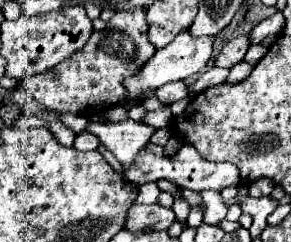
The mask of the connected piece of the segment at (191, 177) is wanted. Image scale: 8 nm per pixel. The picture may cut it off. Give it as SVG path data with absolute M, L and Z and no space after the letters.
M183 143L183 147L169 159L169 157L157 157L151 149L143 147L133 165L123 165L123 175L127 181L135 183L135 185L143 185L143 183L151 183L151 181L159 181L159 179L169 179L173 181L177 187L181 189L191 189L191 191L205 191L205 189L213 189L213 191L221 191L229 185L239 185L239 169L231 163L209 163L205 161L191 145Z

